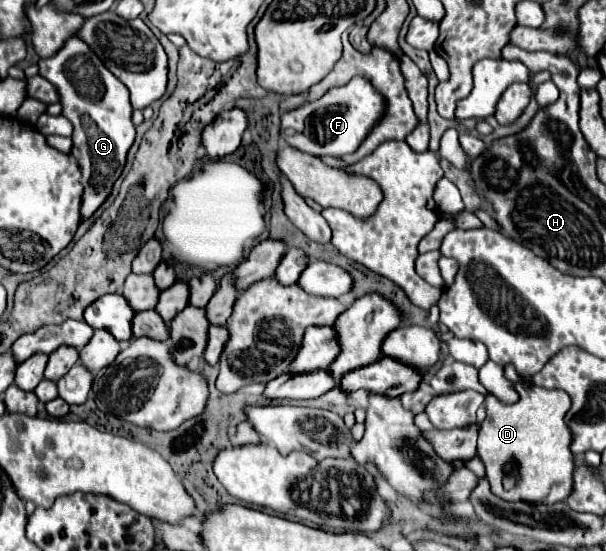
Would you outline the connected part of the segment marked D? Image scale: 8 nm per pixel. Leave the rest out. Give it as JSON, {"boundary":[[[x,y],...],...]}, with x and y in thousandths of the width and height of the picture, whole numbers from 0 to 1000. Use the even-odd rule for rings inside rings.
{"boundary":[[[860,688],[850,706],[856,728],[847,735],[800,717],[804,757],[790,779],[787,826],[800,840],[810,891],[827,906],[913,917],[942,895],[946,877],[946,826],[939,819],[942,786],[929,764],[942,728],[926,706],[893,706],[866,688]]]}

